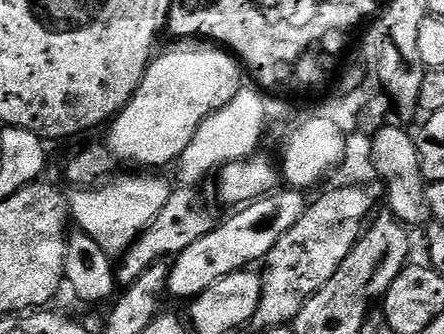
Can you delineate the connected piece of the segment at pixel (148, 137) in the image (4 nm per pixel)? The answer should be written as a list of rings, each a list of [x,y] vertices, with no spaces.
[[[215,45],[195,47],[192,51],[167,51],[163,56],[152,58],[143,75],[141,85],[136,89],[135,95],[127,102],[123,110],[110,120],[107,131],[107,147],[87,147],[79,151],[67,163],[67,179],[71,185],[78,185],[86,189],[98,184],[104,178],[103,174],[114,165],[118,159],[132,159],[135,163],[144,163],[147,169],[170,168],[184,153],[186,146],[197,133],[198,126],[214,111],[229,104],[233,97],[244,86],[244,68],[238,59],[226,49]]]

